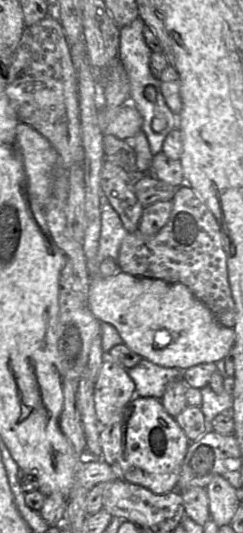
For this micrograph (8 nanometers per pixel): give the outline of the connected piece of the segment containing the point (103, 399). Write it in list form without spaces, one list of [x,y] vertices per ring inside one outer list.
[[[103,360],[94,384],[94,406],[101,426],[123,421],[127,405],[135,396],[135,384],[127,369]]]

